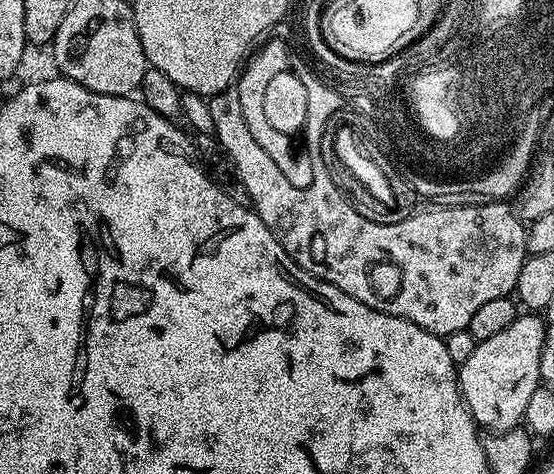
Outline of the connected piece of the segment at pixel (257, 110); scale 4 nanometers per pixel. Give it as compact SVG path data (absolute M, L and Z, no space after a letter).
M280 36L264 40L246 60L235 83L235 88L238 91L239 103L242 105L242 116L246 120L247 127L250 129L250 134L253 136L255 143L258 143L259 147L270 156L272 168L281 177L287 179L291 186L301 190L309 187L316 162L314 158L305 155L298 160L291 145L293 143L292 138L285 133L276 131L266 118L266 114L264 114L266 88L268 88L268 84L270 84L274 76L290 70L289 52L290 50L283 43Z

